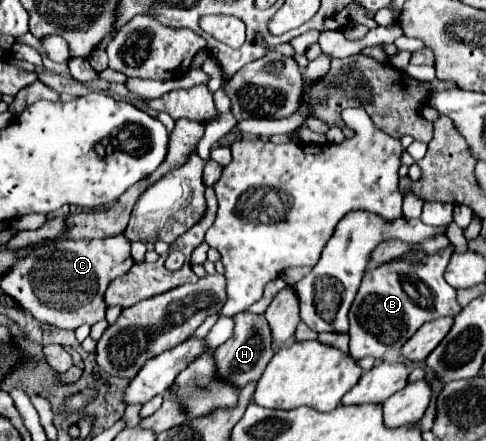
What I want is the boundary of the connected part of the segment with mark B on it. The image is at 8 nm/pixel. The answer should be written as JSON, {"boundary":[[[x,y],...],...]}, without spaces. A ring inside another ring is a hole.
{"boundary":[[[454,247],[426,255],[424,261],[390,261],[376,269],[368,269],[362,279],[360,291],[350,307],[350,355],[362,359],[366,355],[374,359],[384,359],[400,347],[428,321],[440,317],[454,317],[462,311],[456,303],[456,289],[444,279],[446,265],[450,261]]]}

